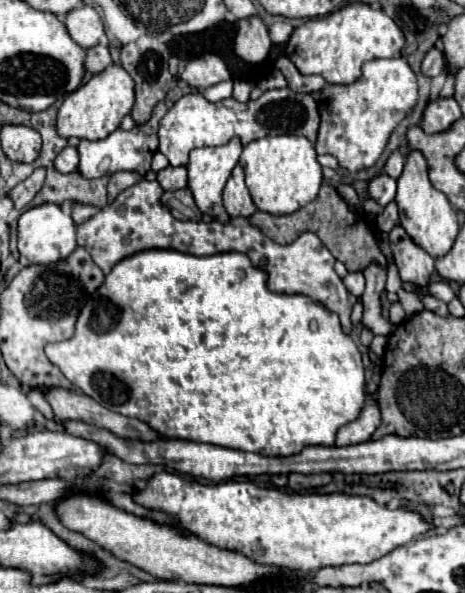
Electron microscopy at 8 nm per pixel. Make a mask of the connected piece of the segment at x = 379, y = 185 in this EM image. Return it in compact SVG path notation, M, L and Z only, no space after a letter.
M387 174L375 176L369 182L369 194L381 206L387 206L395 198L395 190L397 190L397 182L391 176L387 176Z

